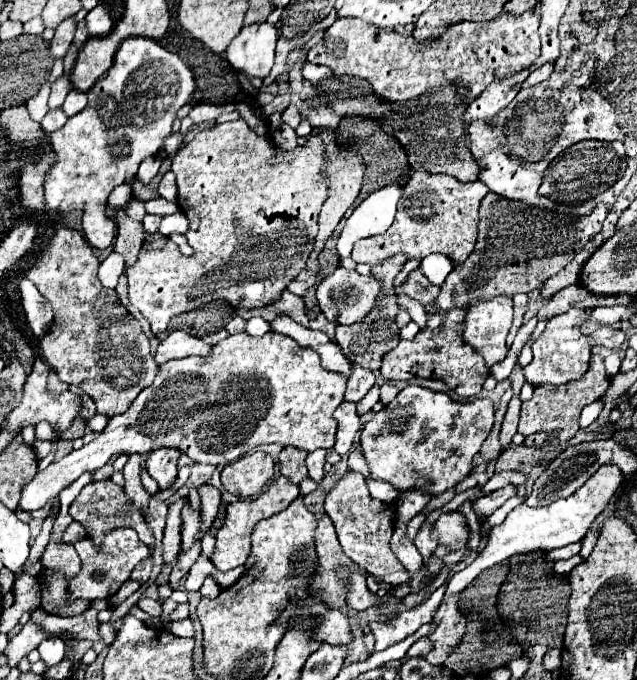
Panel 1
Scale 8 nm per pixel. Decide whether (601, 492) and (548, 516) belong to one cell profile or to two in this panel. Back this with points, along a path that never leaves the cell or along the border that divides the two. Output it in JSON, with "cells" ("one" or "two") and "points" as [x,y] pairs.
{"cells":"one","points":[[576,509]]}

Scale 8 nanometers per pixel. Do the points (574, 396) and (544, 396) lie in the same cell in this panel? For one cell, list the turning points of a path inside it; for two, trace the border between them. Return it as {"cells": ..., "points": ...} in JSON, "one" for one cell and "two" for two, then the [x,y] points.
{"cells":"one","points":[[559,398]]}

